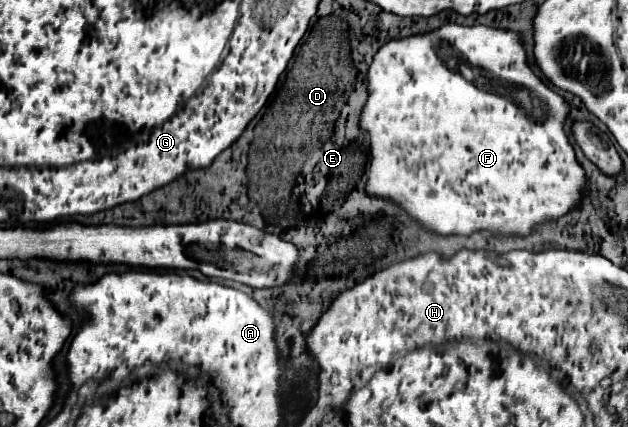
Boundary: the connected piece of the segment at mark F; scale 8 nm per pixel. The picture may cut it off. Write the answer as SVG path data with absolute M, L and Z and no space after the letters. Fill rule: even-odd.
M444 23L438 31L432 31L428 35L416 35L416 37L406 37L406 39L398 39L398 41L388 41L374 55L374 61L368 69L368 91L370 91L370 97L368 97L368 103L360 117L360 127L370 131L370 137L372 137L370 181L368 181L366 191L376 197L396 199L420 225L428 227L430 231L434 231L438 235L452 235L452 233L472 235L474 231L488 229L498 235L512 235L512 233L514 235L530 235L536 225L556 221L558 215L562 217L566 211L570 211L572 207L578 205L580 191L584 185L584 169L578 165L578 161L574 157L574 149L564 131L564 119L570 111L570 105L560 95L552 93L540 81L540 77L526 65L526 53L524 53L518 33L492 29L492 27L484 27L484 25L462 27L456 23Z

